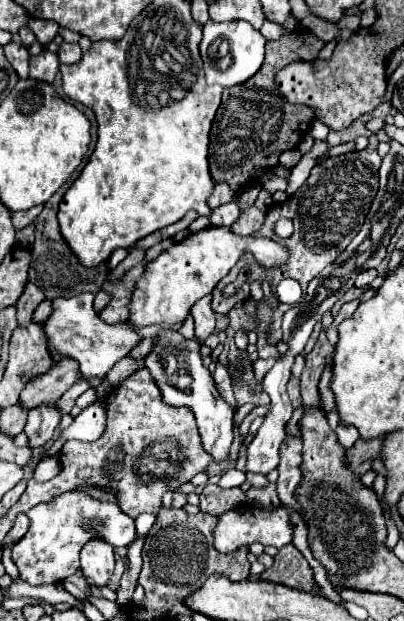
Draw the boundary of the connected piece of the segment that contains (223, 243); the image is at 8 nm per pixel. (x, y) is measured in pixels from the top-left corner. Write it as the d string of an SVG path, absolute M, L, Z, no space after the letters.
M208 227L196 231L188 235L184 241L174 243L156 261L146 265L130 299L128 323L136 329L146 325L182 323L190 315L192 305L204 295L212 293L216 283L224 275L228 275L228 271L236 265L236 261L244 251L252 251L256 261L264 267L276 265L284 261L288 255L288 251L272 239L256 239L256 237L242 239L240 235L234 235L228 227Z

